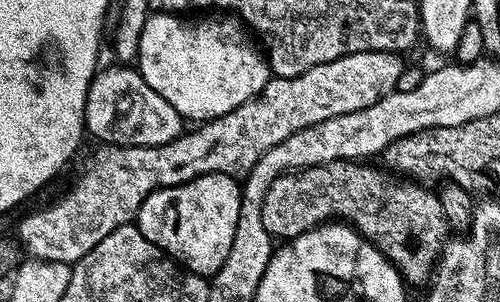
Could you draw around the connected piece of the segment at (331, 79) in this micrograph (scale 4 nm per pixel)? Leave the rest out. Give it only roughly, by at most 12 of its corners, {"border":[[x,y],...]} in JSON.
{"border":[[399,52],[273,76],[162,146],[97,144],[21,219],[38,261],[78,262],[160,191],[247,177],[299,129],[393,92]]}

